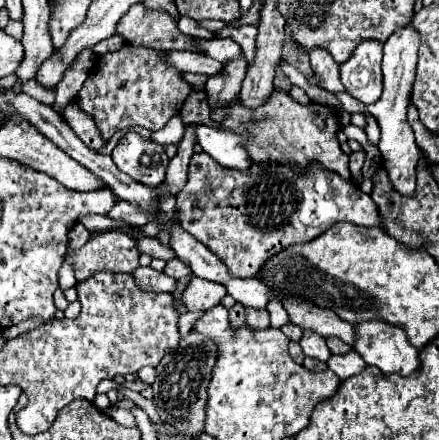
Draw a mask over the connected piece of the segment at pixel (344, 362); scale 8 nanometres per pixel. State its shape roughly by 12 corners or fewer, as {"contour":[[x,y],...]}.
{"contour":[[356,350],[332,356],[328,368],[340,380],[360,374],[366,368]]}

